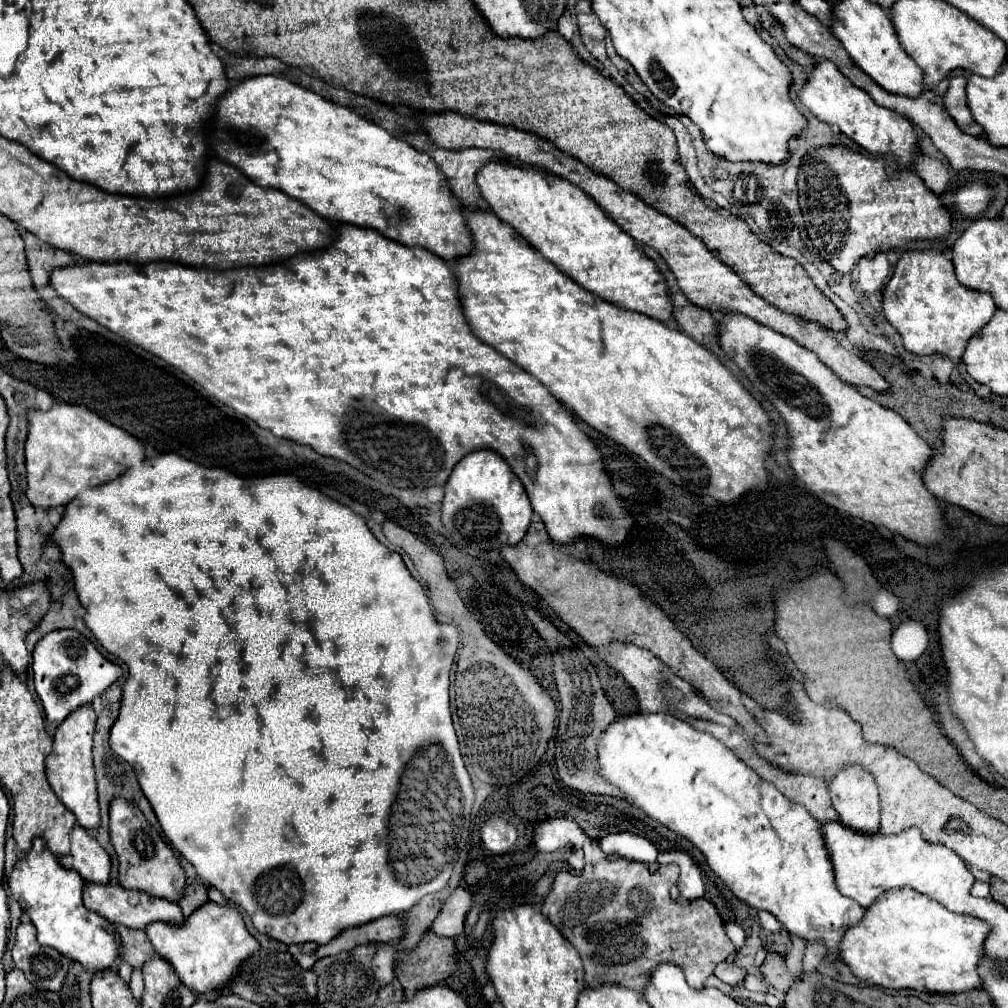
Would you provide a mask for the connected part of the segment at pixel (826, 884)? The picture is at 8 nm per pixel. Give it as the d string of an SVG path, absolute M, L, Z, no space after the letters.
M652 712L652 714L630 714L630 716L624 716L624 714L618 714L616 720L606 728L606 732L602 732L602 736L598 738L598 744L596 744L596 774L600 774L606 782L610 782L612 786L616 786L624 798L638 810L642 810L646 816L650 816L652 820L664 824L666 828L674 830L676 834L680 834L682 838L690 840L704 856L706 856L706 862L708 866L712 868L712 872L740 898L744 900L746 904L750 904L754 910L768 910L772 912L782 924L784 928L790 932L790 934L796 934L796 936L802 936L804 940L824 940L826 946L828 946L828 954L830 956L836 956L838 954L838 944L842 940L842 934L848 926L856 924L862 916L864 916L864 908L860 904L856 904L852 898L846 898L838 892L836 884L834 884L834 878L832 878L832 864L828 864L828 854L824 852L824 842L820 840L820 822L814 820L806 808L800 808L798 804L790 802L786 796L782 796L772 784L760 780L760 776L756 776L756 772L752 772L752 768L748 768L732 750L728 750L720 740L712 738L710 734L704 734L704 732L698 732L694 730L690 724L686 724L684 720L676 718L674 714L670 712Z

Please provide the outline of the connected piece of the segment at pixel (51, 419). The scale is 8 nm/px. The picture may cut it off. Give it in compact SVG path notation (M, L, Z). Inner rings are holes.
M56 402L50 410L28 412L28 438L26 438L26 498L40 508L64 506L72 500L80 486L98 486L118 478L130 466L146 458L142 444L106 422L86 406Z

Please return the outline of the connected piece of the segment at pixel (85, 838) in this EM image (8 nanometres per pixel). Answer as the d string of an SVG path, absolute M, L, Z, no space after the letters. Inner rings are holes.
M74 826L70 832L70 842L70 856L62 856L60 864L66 870L78 872L86 884L108 884L112 860L108 852L96 842L96 838L88 830Z

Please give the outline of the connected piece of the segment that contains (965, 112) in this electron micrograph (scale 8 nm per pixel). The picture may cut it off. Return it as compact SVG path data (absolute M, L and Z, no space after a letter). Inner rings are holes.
M964 76L952 78L946 94L942 96L944 106L964 132L974 134L974 136L982 136L984 128L972 118L972 112L970 112L968 102L966 102L966 90L964 88L966 88L966 78Z

